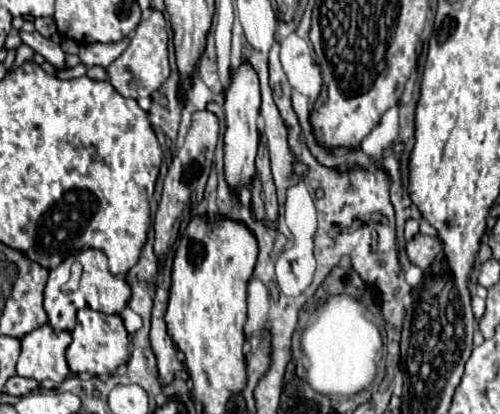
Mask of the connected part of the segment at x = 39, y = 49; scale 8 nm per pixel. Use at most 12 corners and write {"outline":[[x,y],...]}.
{"outline":[[20,31],[20,39],[46,57],[56,69],[64,67],[60,43],[34,33]]}

